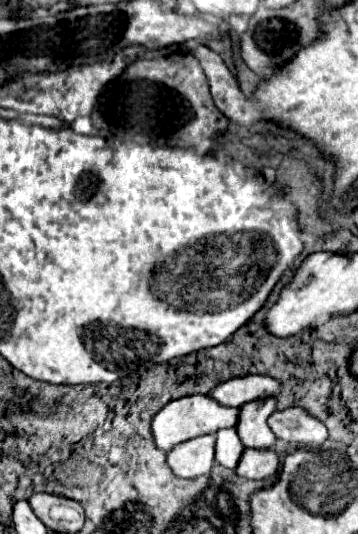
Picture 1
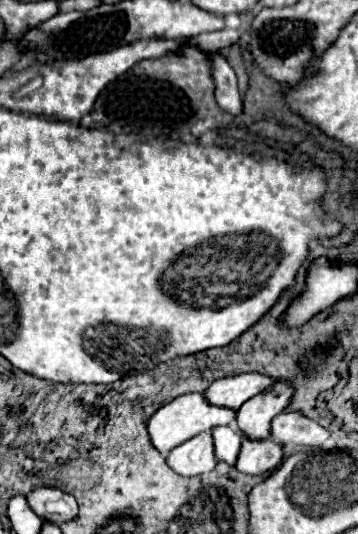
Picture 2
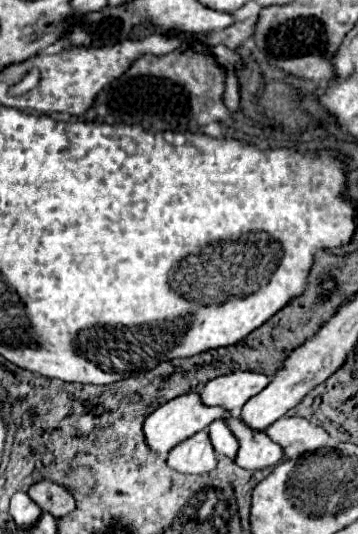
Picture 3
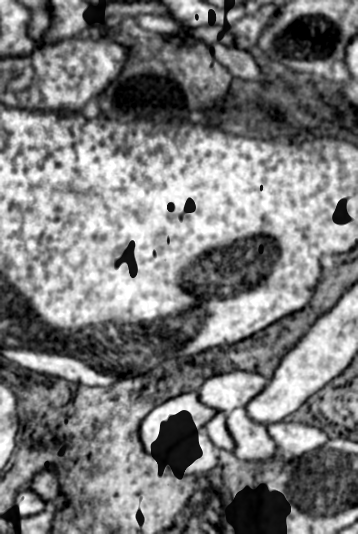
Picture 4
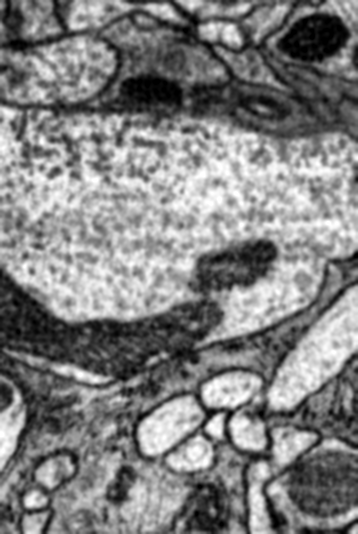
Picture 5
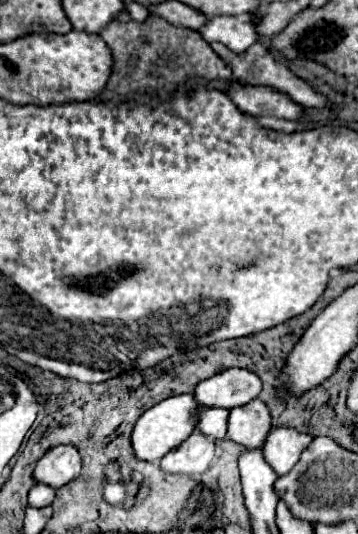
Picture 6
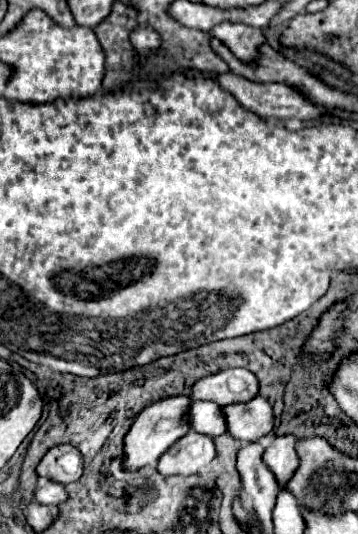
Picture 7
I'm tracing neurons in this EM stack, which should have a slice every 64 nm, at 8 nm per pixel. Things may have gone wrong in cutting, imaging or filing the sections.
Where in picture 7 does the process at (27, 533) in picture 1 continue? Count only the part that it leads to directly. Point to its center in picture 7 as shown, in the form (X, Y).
(54, 493)

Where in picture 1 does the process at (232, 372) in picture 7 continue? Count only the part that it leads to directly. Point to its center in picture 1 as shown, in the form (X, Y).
(235, 392)

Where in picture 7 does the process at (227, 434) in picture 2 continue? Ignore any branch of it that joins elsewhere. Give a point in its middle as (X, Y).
(205, 418)

